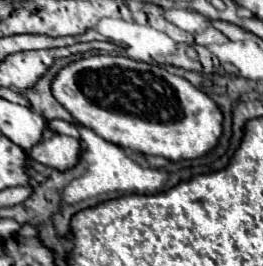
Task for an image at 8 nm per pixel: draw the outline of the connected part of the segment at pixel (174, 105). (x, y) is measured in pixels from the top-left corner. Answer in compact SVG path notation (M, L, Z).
M91 55L65 65L51 81L53 97L73 115L73 119L101 135L103 139L147 155L161 155L171 161L195 159L213 149L221 137L223 115L215 101L201 89L193 87L187 79L165 71L159 65L141 63L121 55Z

